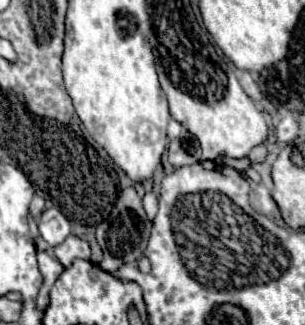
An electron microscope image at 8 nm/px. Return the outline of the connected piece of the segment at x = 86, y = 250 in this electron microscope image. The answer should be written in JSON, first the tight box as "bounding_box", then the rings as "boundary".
{"bounding_box":[54,236,90,268],"boundary":[[[68,236],[62,244],[54,246],[54,254],[68,268],[78,258],[90,260],[90,246],[84,240],[76,238],[76,236]]]}

